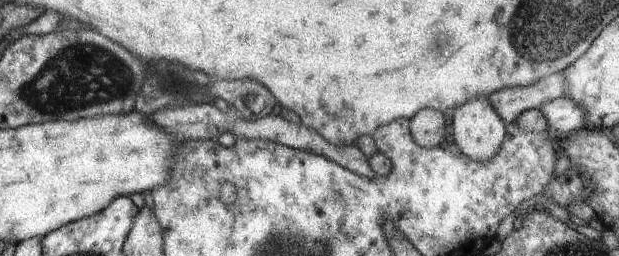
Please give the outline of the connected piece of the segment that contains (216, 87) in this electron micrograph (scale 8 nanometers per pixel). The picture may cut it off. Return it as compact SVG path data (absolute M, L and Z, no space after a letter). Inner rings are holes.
M234 80L234 82L214 82L210 86L210 96L226 100L230 110L234 110L242 120L258 120L268 114L276 104L272 94L252 80Z

